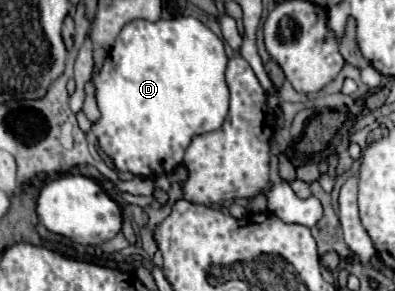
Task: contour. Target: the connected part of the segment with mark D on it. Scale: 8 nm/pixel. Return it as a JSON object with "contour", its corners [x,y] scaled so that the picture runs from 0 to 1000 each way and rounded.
{"contour":[[[461,55],[400,76],[324,76],[299,117],[258,241],[238,261],[253,405],[233,426],[228,454],[248,474],[253,509],[284,543],[294,584],[365,612],[435,598],[441,577],[461,564],[461,536],[491,467],[552,447],[577,399],[577,296],[567,282],[572,220],[577,192],[567,144],[501,62]]]}

